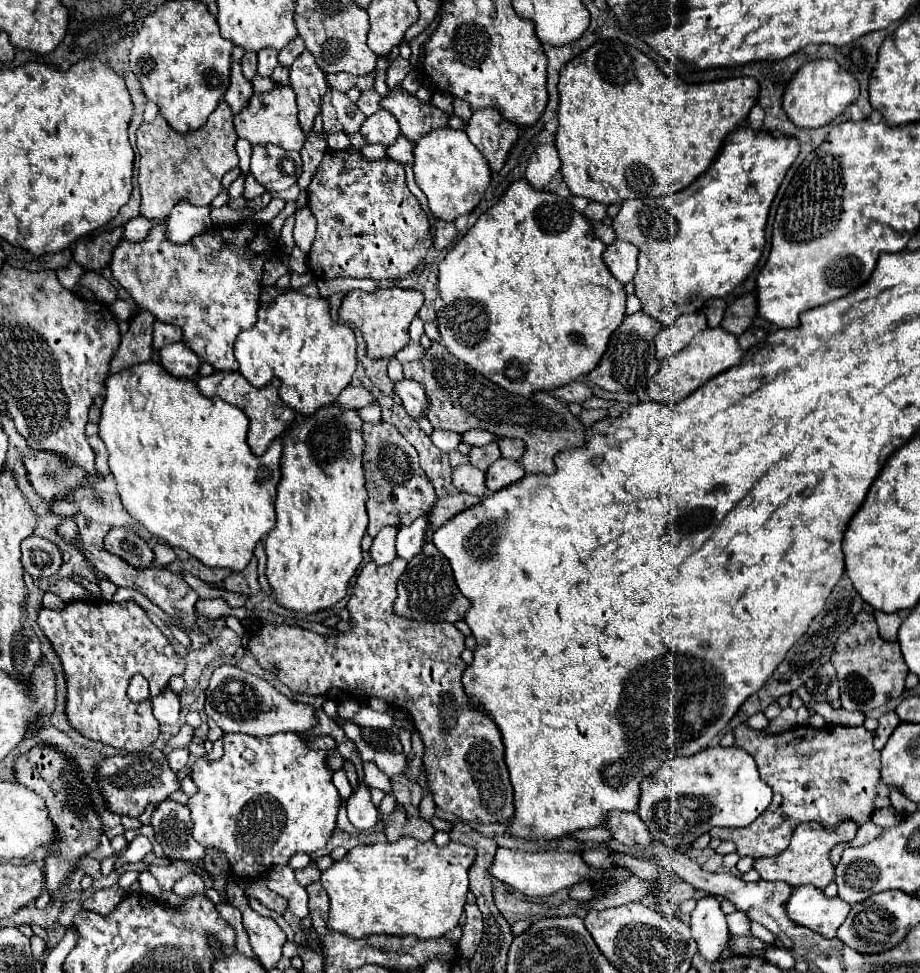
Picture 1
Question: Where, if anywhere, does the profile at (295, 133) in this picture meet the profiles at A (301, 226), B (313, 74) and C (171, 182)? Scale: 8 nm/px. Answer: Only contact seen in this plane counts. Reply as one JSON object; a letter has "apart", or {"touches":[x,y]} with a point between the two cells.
{"A":"apart","B":{"touches":[297,111]},"C":{"touches":[234,127]}}

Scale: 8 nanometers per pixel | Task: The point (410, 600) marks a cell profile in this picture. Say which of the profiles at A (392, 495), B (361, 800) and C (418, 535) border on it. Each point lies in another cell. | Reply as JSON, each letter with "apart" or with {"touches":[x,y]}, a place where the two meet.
{"A":"apart","B":"apart","C":{"touches":[419,551]}}

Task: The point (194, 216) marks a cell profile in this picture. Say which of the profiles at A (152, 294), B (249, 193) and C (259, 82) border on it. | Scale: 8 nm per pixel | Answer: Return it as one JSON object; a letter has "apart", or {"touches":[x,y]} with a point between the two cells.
{"A":{"touches":[182,243]},"B":"apart","C":"apart"}

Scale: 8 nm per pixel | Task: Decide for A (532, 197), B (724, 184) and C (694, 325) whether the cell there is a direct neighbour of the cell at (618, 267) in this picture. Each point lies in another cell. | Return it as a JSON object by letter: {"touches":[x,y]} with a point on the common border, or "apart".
{"A":{"touches":[609,269]},"B":{"touches":[637,253]},"C":"apart"}

